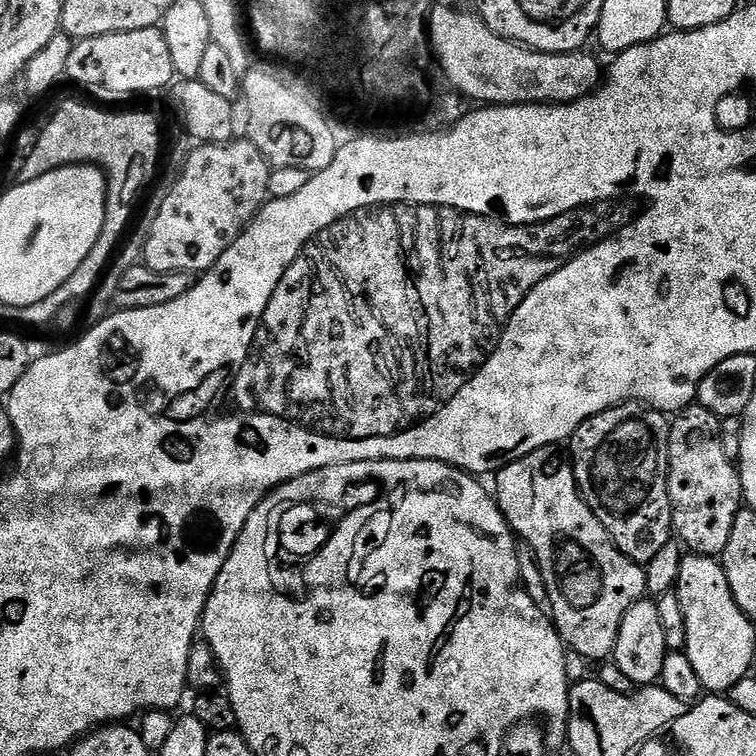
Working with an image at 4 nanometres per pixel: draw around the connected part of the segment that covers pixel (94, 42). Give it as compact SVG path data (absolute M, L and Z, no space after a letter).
M155 27L75 41L66 76L92 96L140 96L143 92L156 92L168 83L171 85L176 71L174 62L170 62L170 46L166 46L163 31Z

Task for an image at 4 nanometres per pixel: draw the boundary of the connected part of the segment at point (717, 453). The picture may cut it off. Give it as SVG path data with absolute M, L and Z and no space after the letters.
M693 402L675 413L668 425L668 493L672 507L672 527L679 543L689 553L713 558L726 550L726 542L730 542L730 530L734 530L734 518L745 503L739 467L726 458L722 450L720 421L721 417L703 408L699 402Z

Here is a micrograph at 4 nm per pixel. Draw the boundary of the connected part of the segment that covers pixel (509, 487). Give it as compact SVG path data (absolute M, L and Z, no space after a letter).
M556 446L539 448L501 468L494 476L494 499L513 533L536 556L542 582L548 591L546 604L550 609L550 619L560 633L561 640L571 651L584 657L585 661L604 662L615 653L618 630L626 610L630 610L630 606L634 606L645 595L648 574L641 565L635 564L616 549L616 543L580 495L569 457L565 453L563 456L560 451Z

